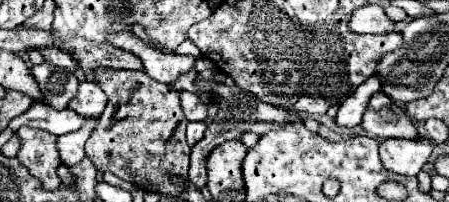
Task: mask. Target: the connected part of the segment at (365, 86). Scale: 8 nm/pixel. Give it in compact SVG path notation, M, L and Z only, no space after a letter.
M376 75L370 77L370 79L366 79L366 81L352 93L352 97L348 97L348 99L340 105L338 115L336 115L336 123L338 123L340 127L356 127L356 125L360 125L362 113L364 113L364 109L366 109L366 101L368 101L368 97L374 95L374 91L376 91L376 93L380 91L380 81L378 81Z

